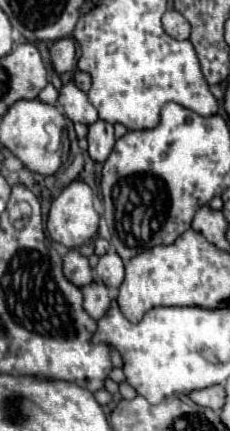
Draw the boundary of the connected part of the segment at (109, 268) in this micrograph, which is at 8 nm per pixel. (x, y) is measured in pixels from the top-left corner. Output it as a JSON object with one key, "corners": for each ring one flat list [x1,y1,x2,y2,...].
{"corners":[[109,250,105,256,99,258,99,264,95,266,95,276,107,286,107,288,119,288,125,272,123,272,123,260,115,250]]}

